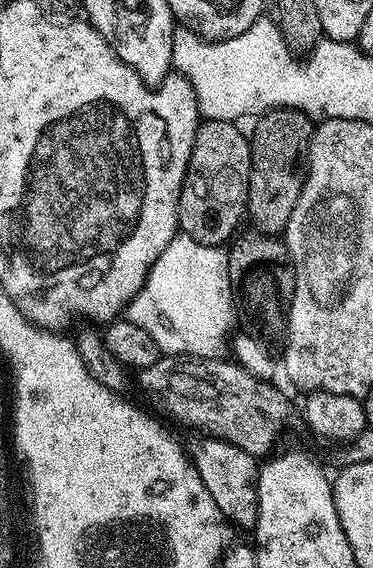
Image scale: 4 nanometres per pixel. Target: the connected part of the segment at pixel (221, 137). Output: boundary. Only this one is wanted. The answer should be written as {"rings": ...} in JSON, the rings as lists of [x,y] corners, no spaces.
{"rings":[[[207,119],[199,122],[198,125],[198,132],[194,138],[192,153],[180,189],[178,225],[181,234],[190,235],[201,243],[225,244],[239,230],[238,222],[246,215],[248,177],[250,176],[250,140],[247,132],[242,132],[238,127],[241,126],[237,122],[228,119],[224,121]]]}

